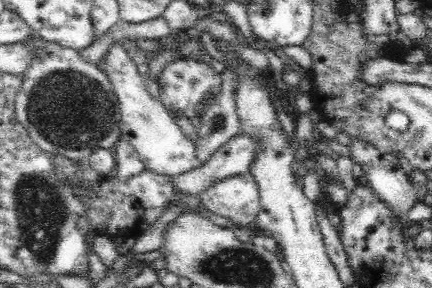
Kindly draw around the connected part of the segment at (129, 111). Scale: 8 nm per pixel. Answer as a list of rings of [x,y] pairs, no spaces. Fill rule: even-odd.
[[[112,43],[102,58],[101,67],[112,83],[112,90],[118,98],[121,139],[134,145],[145,168],[161,175],[178,176],[198,165],[195,143],[182,133],[174,123],[172,114],[148,93],[146,81],[138,73],[122,45]]]

